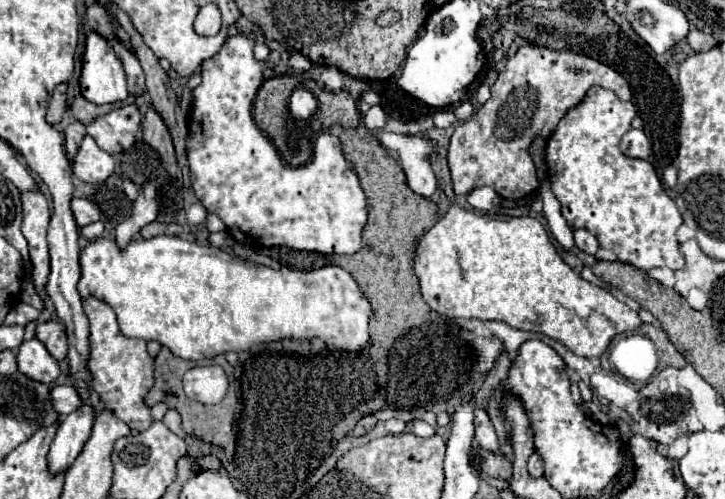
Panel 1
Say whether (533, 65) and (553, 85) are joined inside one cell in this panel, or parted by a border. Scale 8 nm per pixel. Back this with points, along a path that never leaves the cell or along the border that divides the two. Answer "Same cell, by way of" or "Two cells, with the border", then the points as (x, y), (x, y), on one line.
Same cell, by way of (542, 78)

